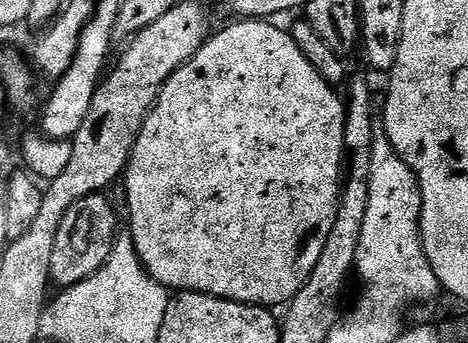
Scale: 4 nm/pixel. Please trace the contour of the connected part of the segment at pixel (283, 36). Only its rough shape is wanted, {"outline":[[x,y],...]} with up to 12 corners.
{"outline":[[239,19],[125,170],[168,290],[283,307],[337,220],[347,107]]}

